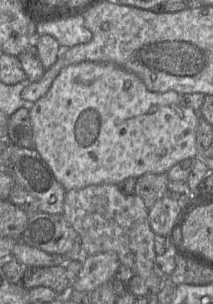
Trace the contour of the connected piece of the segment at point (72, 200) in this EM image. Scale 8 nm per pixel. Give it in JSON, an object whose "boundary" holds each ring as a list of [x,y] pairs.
{"boundary":[[[100,184],[66,191],[62,215],[79,234],[83,257],[114,253],[134,275],[152,275],[157,256],[154,248],[156,234],[151,229],[148,210],[137,195],[123,194],[116,184]]]}

